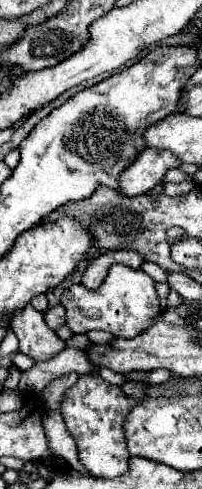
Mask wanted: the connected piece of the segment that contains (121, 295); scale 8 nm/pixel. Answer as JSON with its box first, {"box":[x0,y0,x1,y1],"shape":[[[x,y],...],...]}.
{"box":[62,263,160,339],"shape":[[[114,263],[98,291],[90,291],[82,285],[70,285],[64,289],[62,307],[66,309],[66,325],[72,333],[88,333],[92,329],[108,331],[120,339],[132,339],[144,333],[160,313],[160,299],[154,279],[142,269],[132,269],[122,263]]]}

